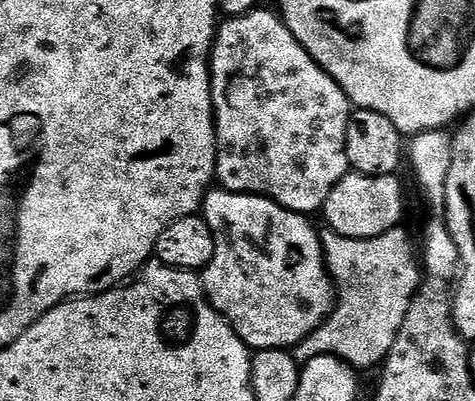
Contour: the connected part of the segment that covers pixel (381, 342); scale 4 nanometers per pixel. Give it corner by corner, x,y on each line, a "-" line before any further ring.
398,226
369,239
351,239
331,229
323,232
324,259
328,262
328,273
334,284
334,306
324,324
317,331
310,332
294,348
297,363
303,365
314,357
334,355
349,367
361,369
360,367
379,368
388,358
394,337
398,337
398,329
402,329
402,321
422,283
417,252
416,255
412,252
412,239
404,230
403,226

